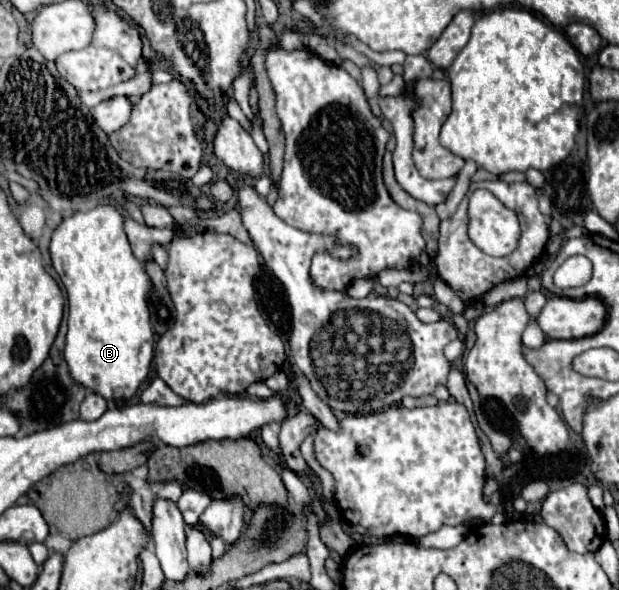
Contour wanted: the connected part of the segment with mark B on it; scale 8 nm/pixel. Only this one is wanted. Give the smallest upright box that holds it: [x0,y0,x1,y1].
[50,205,154,401]

